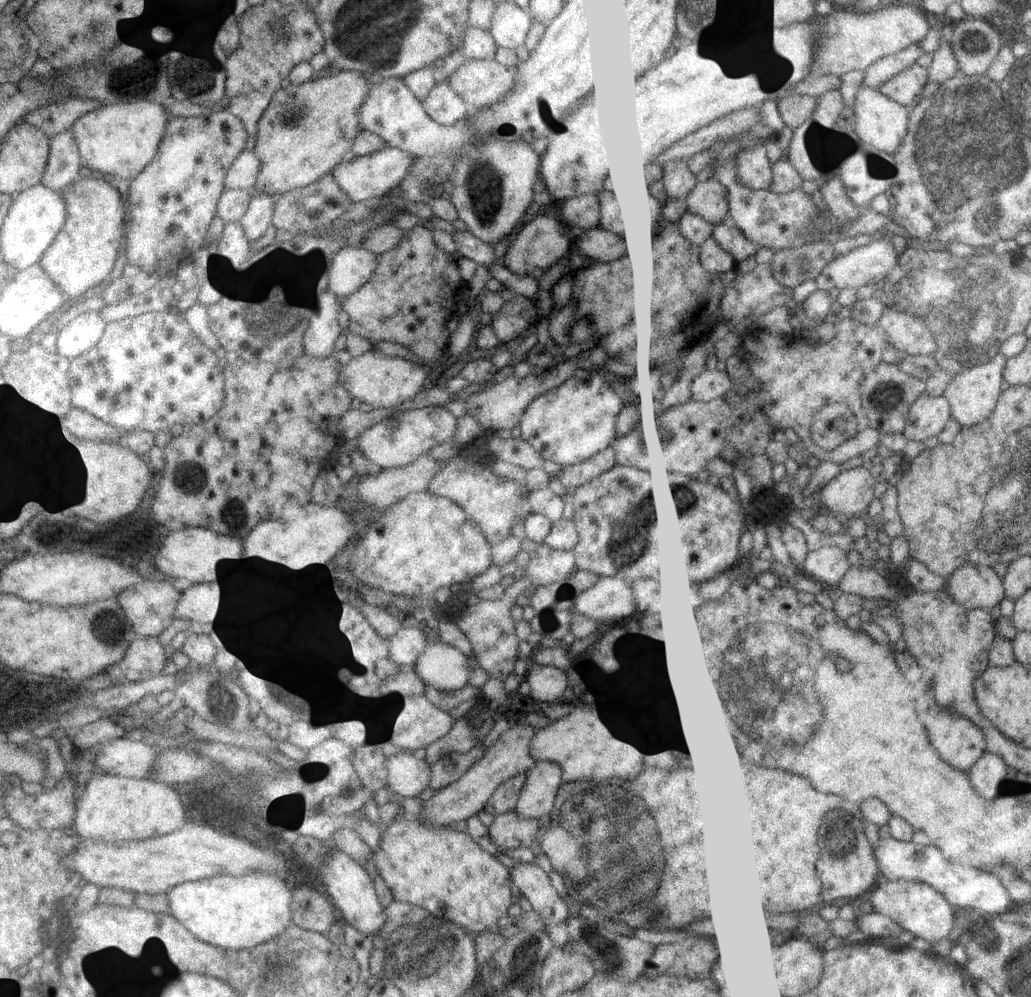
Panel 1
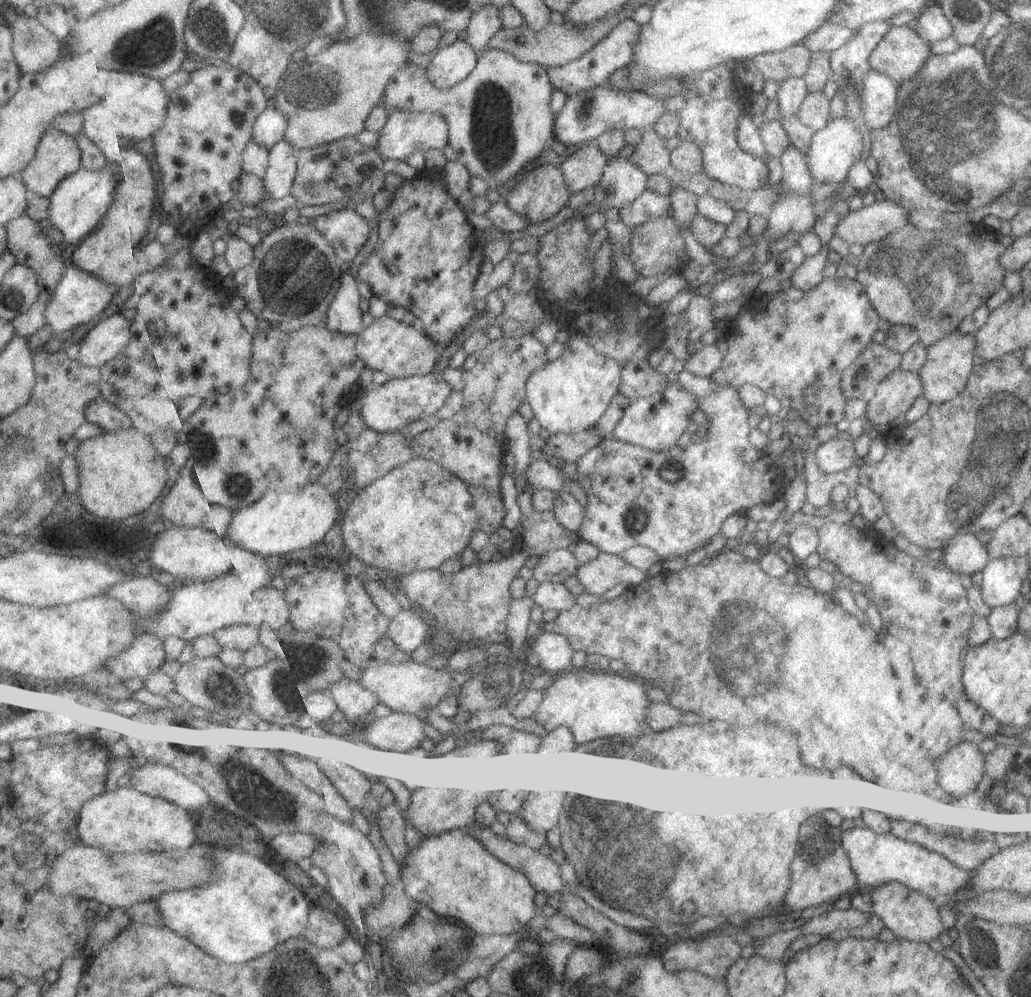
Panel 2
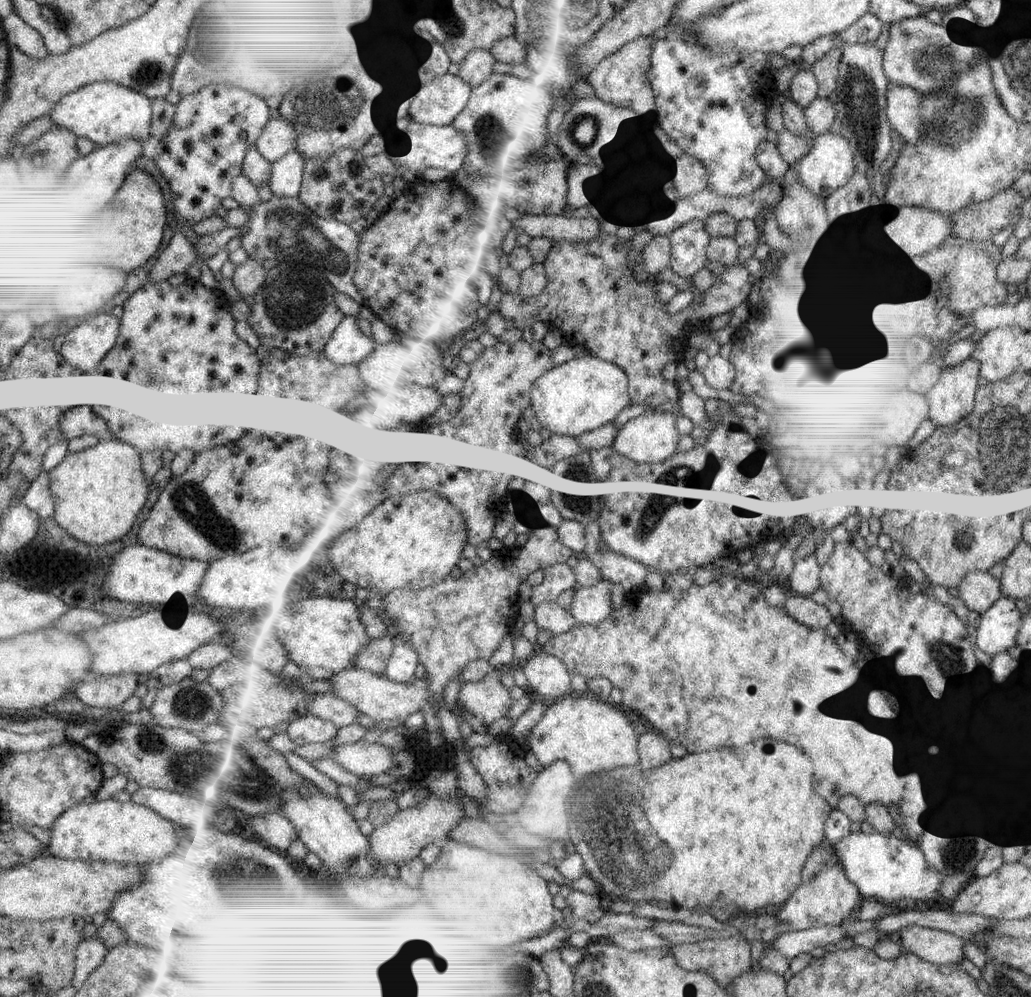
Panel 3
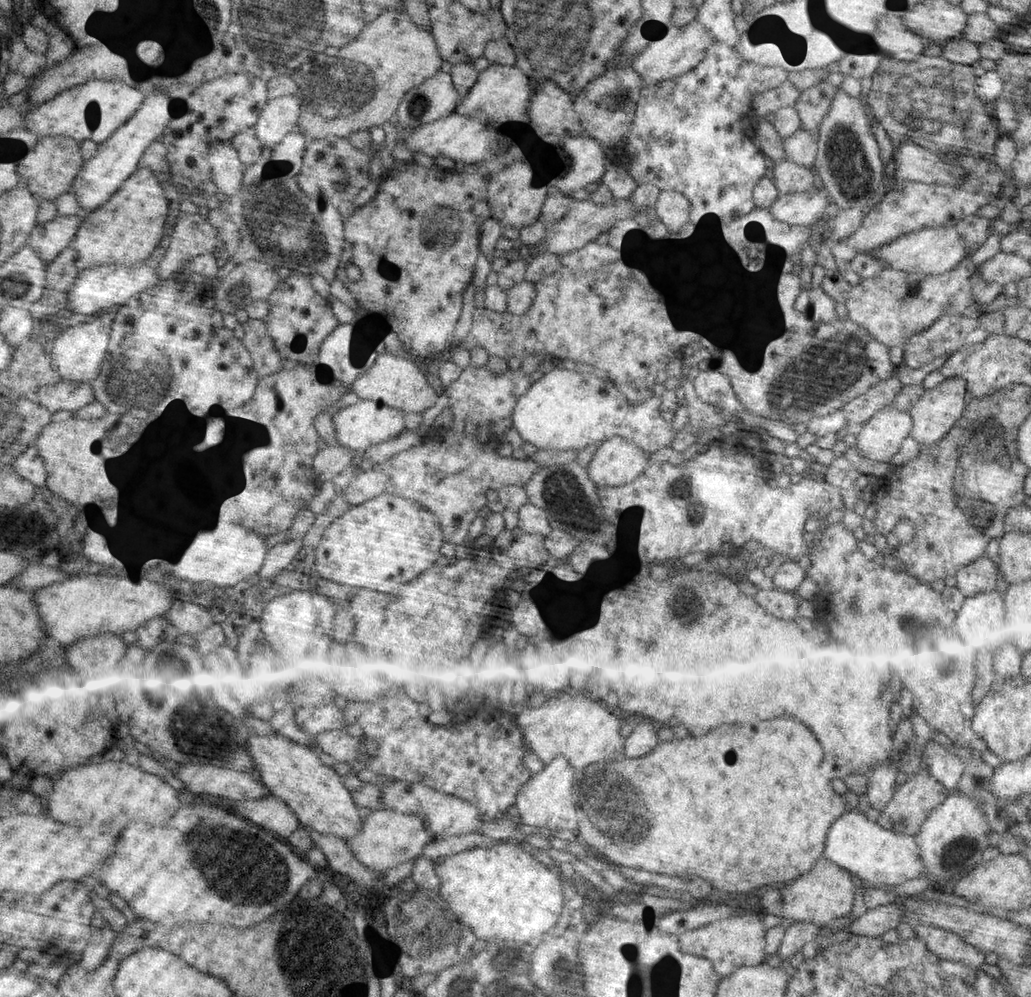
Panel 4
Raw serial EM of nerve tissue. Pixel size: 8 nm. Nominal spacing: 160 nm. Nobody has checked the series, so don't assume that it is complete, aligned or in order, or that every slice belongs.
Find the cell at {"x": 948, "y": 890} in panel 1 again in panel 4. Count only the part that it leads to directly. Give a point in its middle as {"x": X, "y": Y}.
{"x": 879, "y": 857}

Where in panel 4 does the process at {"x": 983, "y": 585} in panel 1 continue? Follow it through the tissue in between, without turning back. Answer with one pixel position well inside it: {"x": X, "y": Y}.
{"x": 981, "y": 576}

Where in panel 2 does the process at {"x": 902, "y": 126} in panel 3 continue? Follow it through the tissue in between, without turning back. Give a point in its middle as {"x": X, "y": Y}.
{"x": 880, "y": 92}

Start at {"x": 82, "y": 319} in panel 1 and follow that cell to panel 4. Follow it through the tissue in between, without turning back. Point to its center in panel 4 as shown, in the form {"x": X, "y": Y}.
{"x": 79, "y": 356}

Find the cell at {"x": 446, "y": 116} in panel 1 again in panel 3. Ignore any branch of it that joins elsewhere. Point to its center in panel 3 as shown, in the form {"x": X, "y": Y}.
{"x": 442, "y": 102}

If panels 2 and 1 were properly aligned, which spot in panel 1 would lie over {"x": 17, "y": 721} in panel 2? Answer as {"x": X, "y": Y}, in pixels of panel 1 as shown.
{"x": 2, "y": 701}

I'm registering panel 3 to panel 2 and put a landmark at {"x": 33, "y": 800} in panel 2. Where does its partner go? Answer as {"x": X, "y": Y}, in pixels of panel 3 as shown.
{"x": 23, "y": 816}

